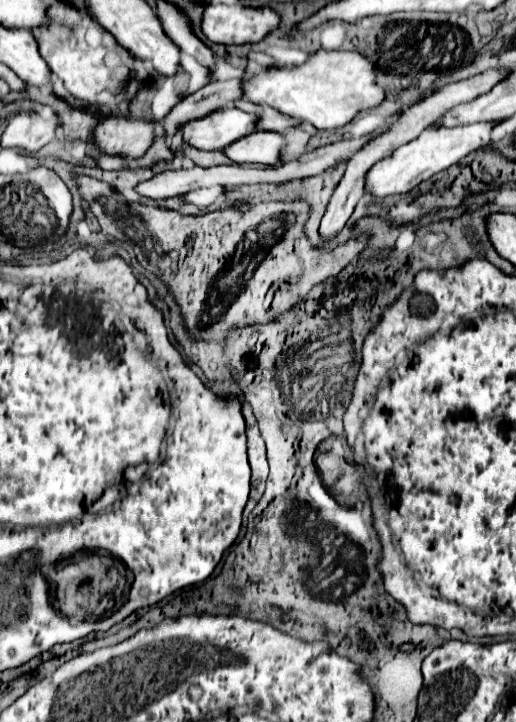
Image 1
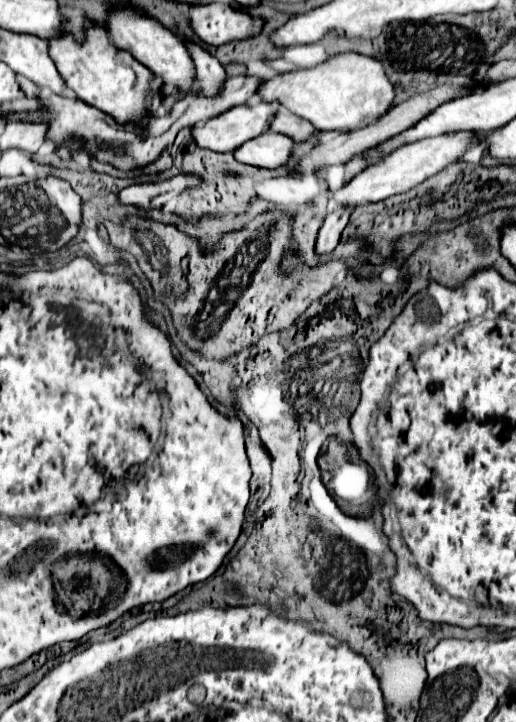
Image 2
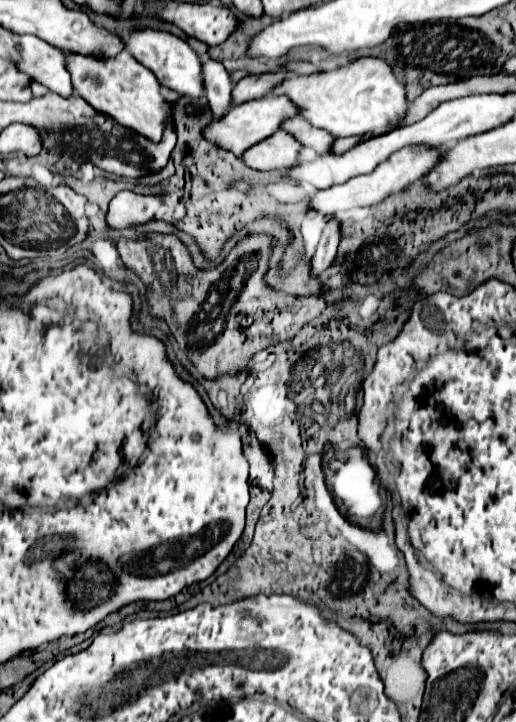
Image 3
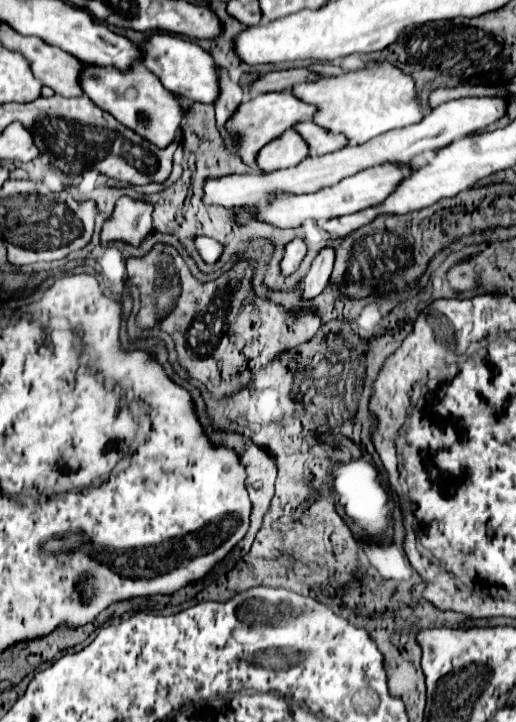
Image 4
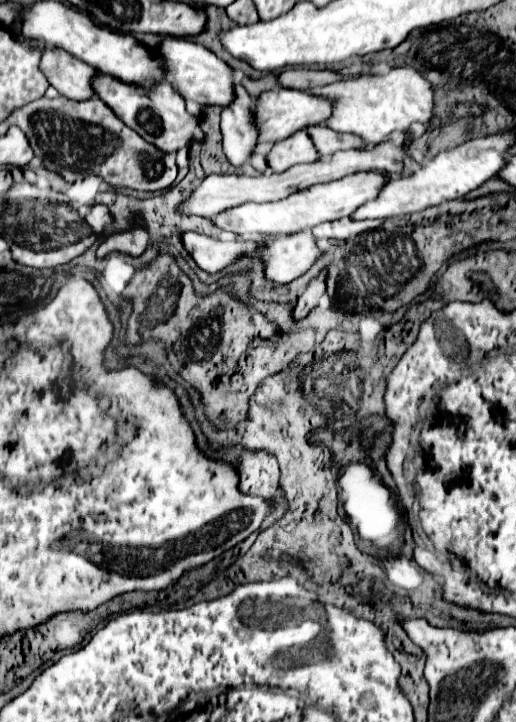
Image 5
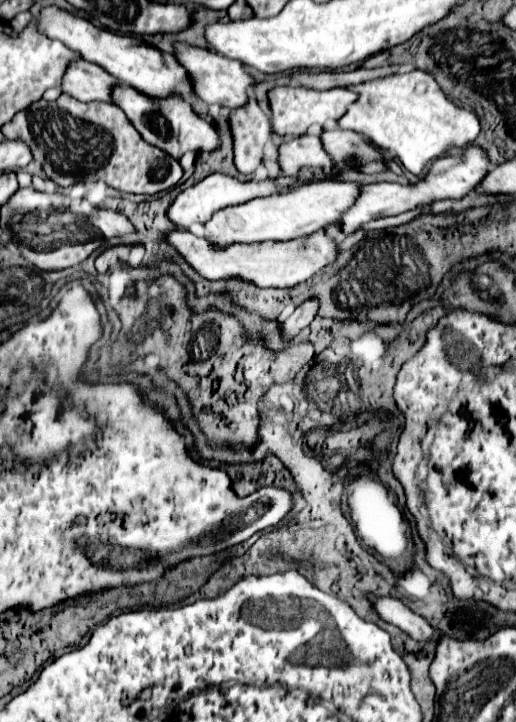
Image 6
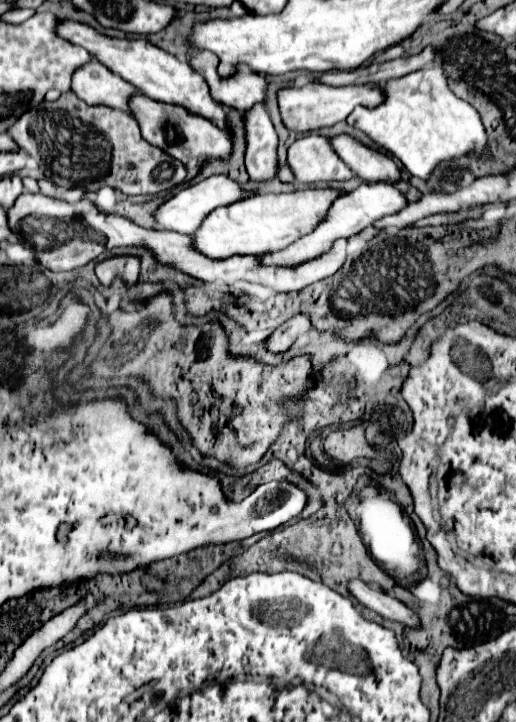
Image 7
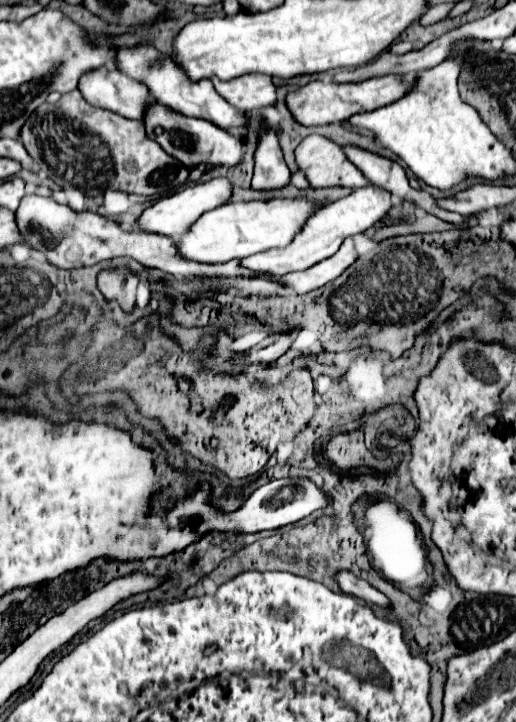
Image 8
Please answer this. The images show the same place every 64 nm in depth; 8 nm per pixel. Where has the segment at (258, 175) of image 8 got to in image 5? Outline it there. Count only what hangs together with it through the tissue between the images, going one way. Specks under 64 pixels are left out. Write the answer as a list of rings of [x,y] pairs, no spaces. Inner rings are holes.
[[[236,84],[236,100],[232,100],[232,104],[224,106],[220,112],[224,154],[234,166],[248,162],[256,146],[258,132],[252,118],[252,104],[254,100],[246,88],[242,84]]]

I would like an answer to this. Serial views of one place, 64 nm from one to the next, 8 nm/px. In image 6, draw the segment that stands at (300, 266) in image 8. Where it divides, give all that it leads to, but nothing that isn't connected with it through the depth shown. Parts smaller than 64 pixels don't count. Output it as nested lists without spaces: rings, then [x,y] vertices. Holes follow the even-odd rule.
[[[468,144],[468,148],[464,148],[464,154],[460,156],[440,156],[440,160],[436,160],[426,172],[426,176],[418,178],[416,184],[398,184],[398,182],[368,184],[362,188],[362,194],[356,200],[356,204],[342,214],[340,218],[342,230],[346,234],[352,234],[358,226],[370,220],[376,220],[376,218],[398,216],[402,212],[410,212],[410,210],[416,210],[418,206],[432,204],[432,202],[446,200],[446,198],[460,200],[466,194],[470,194],[476,188],[476,184],[480,184],[480,180],[484,180],[488,170],[490,170],[488,152],[476,144]]]

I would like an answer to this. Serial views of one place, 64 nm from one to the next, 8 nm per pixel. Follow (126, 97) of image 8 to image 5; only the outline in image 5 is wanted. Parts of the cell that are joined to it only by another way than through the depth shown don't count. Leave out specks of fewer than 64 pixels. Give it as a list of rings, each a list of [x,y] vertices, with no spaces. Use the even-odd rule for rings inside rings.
[[[44,48],[40,70],[48,76],[50,86],[54,86],[62,96],[72,100],[88,100],[94,96],[90,80],[96,76],[96,68],[60,48]]]

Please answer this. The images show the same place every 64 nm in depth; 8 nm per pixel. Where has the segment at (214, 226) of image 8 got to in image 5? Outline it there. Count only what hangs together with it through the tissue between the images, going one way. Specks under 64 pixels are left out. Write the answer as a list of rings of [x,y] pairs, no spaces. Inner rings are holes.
[[[360,172],[360,174],[350,174],[342,180],[334,180],[328,184],[316,184],[308,190],[290,194],[284,200],[276,202],[266,202],[266,204],[242,204],[230,210],[224,210],[216,214],[214,222],[222,230],[236,232],[244,238],[252,234],[268,234],[268,236],[286,236],[286,234],[296,234],[306,228],[314,228],[320,222],[330,222],[338,220],[344,216],[350,216],[360,204],[366,204],[368,200],[376,198],[376,192],[380,192],[380,184],[386,184],[390,178],[380,174],[380,172]]]

